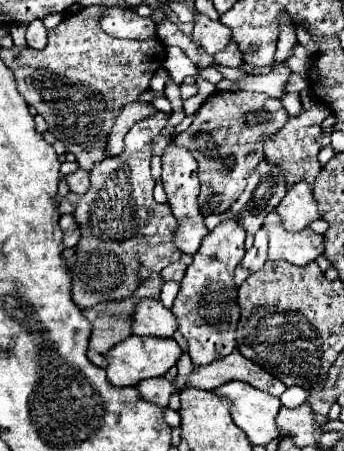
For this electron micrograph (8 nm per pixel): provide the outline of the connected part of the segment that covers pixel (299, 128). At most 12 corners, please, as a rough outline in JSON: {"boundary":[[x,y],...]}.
{"boundary":[[328,106],[302,110],[266,140],[286,186],[314,184]]}

